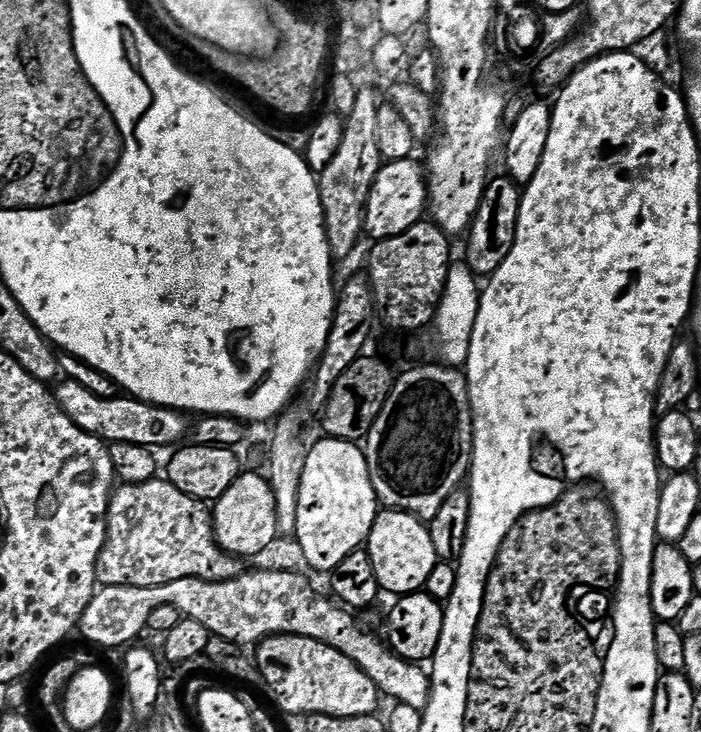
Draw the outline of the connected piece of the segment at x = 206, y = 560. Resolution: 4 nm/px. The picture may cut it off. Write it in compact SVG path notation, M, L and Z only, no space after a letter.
M153 478L141 484L123 484L113 491L112 500L108 503L108 536L104 544L99 562L96 564L97 583L102 586L134 586L135 588L149 588L150 586L166 586L166 582L178 582L178 578L202 578L210 582L229 580L239 576L242 571L241 561L231 556L216 543L216 529L212 526L212 512L209 505L203 500L190 498L190 494L182 494L178 486L171 484L166 478Z

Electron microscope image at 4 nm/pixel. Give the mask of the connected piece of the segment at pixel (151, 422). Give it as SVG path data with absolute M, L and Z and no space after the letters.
M67 378L61 379L56 386L57 388L54 388L56 402L60 409L68 415L70 422L86 430L86 434L96 436L109 445L132 443L134 446L151 449L155 446L154 444L157 444L158 447L164 448L167 444L179 445L183 441L180 439L189 435L189 417L183 412L177 412L174 408L148 404L145 400L137 400L127 394L102 398L91 393L86 386Z

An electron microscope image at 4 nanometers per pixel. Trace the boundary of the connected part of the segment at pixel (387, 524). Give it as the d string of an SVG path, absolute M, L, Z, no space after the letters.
M377 511L376 521L366 541L366 551L379 587L385 593L393 592L393 597L396 598L421 591L438 565L429 525L417 516L411 516L409 512Z

